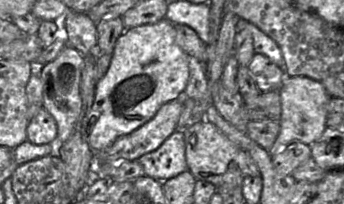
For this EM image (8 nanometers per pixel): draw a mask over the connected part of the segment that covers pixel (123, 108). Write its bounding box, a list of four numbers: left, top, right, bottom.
[88,18,189,152]

